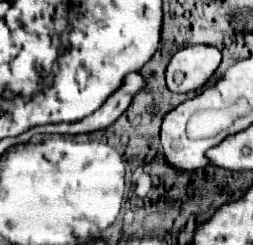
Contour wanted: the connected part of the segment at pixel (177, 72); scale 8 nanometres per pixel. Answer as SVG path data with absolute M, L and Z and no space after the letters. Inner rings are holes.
M190 45L180 49L166 67L166 85L170 91L188 93L202 87L220 65L222 53L210 45Z

